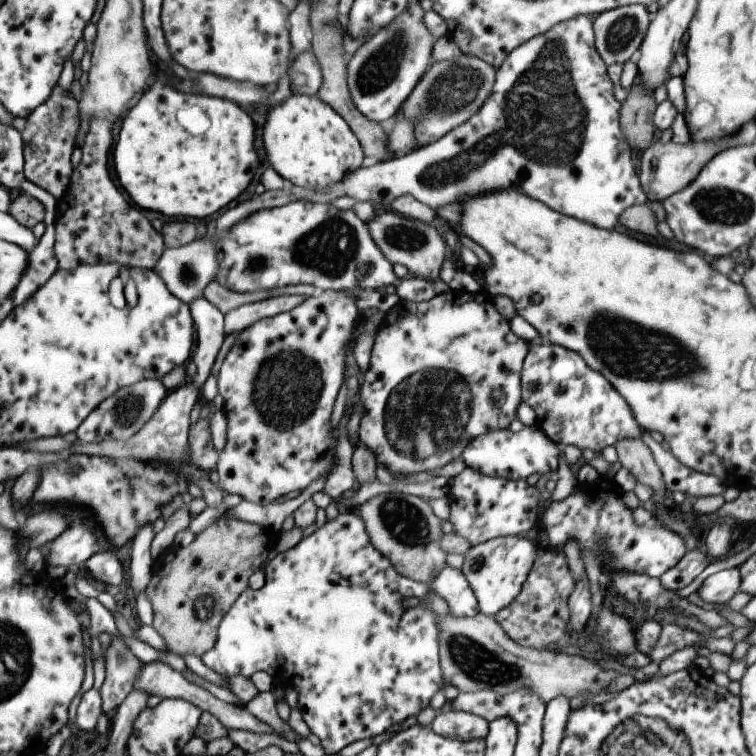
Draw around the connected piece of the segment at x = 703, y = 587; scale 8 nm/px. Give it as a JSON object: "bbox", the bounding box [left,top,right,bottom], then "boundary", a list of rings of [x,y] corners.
{"bbox":[695,566,739,604],"boundary":[[[735,566],[706,577],[695,594],[705,603],[724,604],[739,591],[738,588],[739,569]]]}

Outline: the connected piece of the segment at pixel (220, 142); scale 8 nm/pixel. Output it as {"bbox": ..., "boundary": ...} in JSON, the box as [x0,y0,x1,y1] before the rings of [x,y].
{"bbox":[111,80,257,218],"boundary":[[[155,80],[153,84],[147,86],[141,93],[141,97],[134,104],[125,117],[119,124],[119,132],[117,132],[117,138],[112,142],[111,156],[111,171],[112,175],[117,183],[117,186],[129,199],[131,198],[132,204],[137,204],[141,210],[152,210],[153,212],[159,212],[167,218],[207,218],[215,212],[219,212],[221,208],[225,208],[229,202],[233,202],[235,198],[239,198],[241,192],[245,192],[245,188],[249,186],[251,178],[253,178],[253,170],[257,166],[257,155],[253,148],[254,136],[253,136],[253,122],[251,118],[241,110],[237,108],[233,102],[227,102],[227,100],[221,100],[221,98],[211,98],[211,96],[205,96],[205,94],[187,94],[187,92],[177,92],[173,90],[169,83],[161,82],[161,80]]]}

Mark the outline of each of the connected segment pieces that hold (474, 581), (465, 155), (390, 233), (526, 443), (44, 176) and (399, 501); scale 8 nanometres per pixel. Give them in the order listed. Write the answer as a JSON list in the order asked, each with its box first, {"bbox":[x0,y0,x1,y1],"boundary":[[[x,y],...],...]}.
[{"bbox":[461,535,538,617],"boundary":[[[516,535],[493,538],[469,547],[463,554],[461,572],[473,591],[479,613],[493,617],[519,594],[521,585],[525,582],[538,554],[535,550],[535,546],[527,540],[527,537],[519,538]]]},{"bbox":[152,15,646,304],"boundary":[[[581,15],[568,21],[553,25],[544,33],[530,38],[506,54],[505,60],[496,68],[493,86],[489,96],[469,120],[446,132],[441,138],[413,149],[401,156],[392,157],[370,167],[361,167],[347,174],[341,182],[318,188],[305,190],[293,186],[288,181],[281,190],[266,190],[255,194],[252,199],[225,210],[217,218],[215,232],[207,238],[198,238],[179,248],[164,248],[157,264],[152,268],[163,280],[165,288],[183,304],[189,304],[202,296],[203,288],[213,280],[217,270],[217,248],[215,242],[223,236],[221,232],[229,232],[241,218],[247,218],[257,210],[280,207],[287,202],[303,200],[311,203],[329,203],[339,196],[349,196],[356,201],[373,202],[379,206],[389,206],[395,198],[409,195],[419,202],[429,206],[433,212],[440,207],[452,203],[461,204],[461,198],[469,198],[479,192],[487,192],[485,188],[505,188],[517,186],[521,192],[531,198],[545,202],[551,210],[560,212],[581,222],[593,224],[603,230],[611,230],[622,212],[633,205],[646,203],[644,190],[641,188],[639,175],[635,164],[631,161],[631,151],[619,128],[618,102],[612,93],[612,86],[605,63],[601,60],[594,47],[592,24],[595,15]]]},{"bbox":[367,211,449,281],"boundary":[[[393,211],[377,215],[375,220],[367,223],[367,226],[373,244],[381,250],[381,254],[387,258],[389,264],[397,263],[405,266],[409,275],[430,281],[439,279],[439,270],[445,256],[449,254],[449,248],[435,228],[425,222],[418,222],[401,215],[396,216]]]},{"bbox":[460,424,560,480],"boundary":[[[535,424],[523,426],[517,432],[508,429],[489,431],[473,438],[461,451],[460,457],[463,464],[471,470],[477,470],[491,478],[506,478],[509,480],[525,480],[531,474],[549,474],[557,472],[559,466],[560,446],[549,440],[542,430]]]},{"bbox":[20,85,82,200],"boundary":[[[58,85],[53,86],[49,98],[25,118],[25,128],[20,133],[24,177],[51,194],[55,200],[67,188],[72,173],[69,155],[75,147],[73,139],[78,129],[82,128],[76,104],[77,101],[70,92],[61,90]]]},{"bbox":[354,491,447,584],"boundary":[[[399,491],[380,493],[365,500],[354,511],[363,521],[373,548],[388,558],[397,574],[427,584],[447,566],[446,554],[439,546],[439,540],[443,536],[441,520],[422,498]]]}]

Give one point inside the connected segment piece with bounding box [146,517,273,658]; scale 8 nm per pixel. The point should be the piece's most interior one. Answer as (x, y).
(198, 583)

